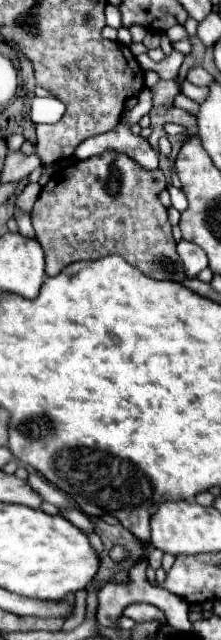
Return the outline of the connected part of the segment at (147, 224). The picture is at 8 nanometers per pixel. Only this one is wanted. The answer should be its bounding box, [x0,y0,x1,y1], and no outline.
[32,151,184,281]

